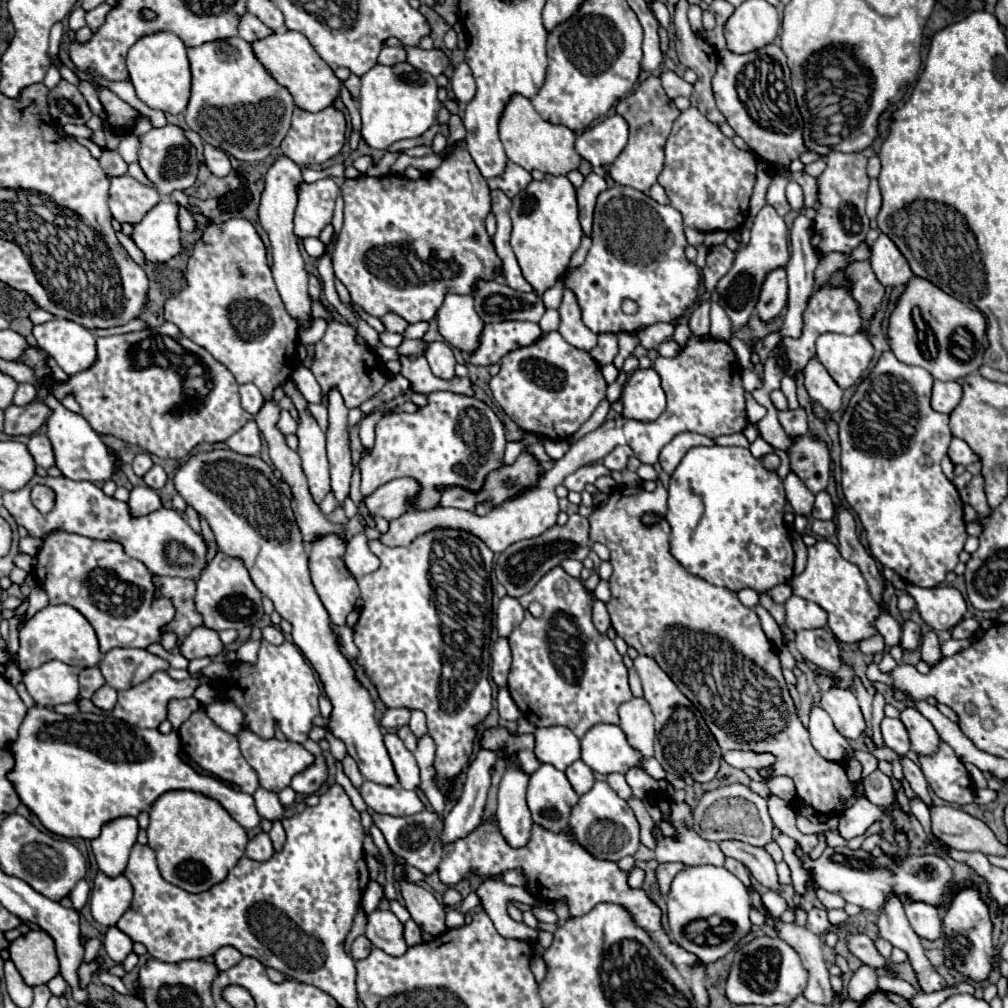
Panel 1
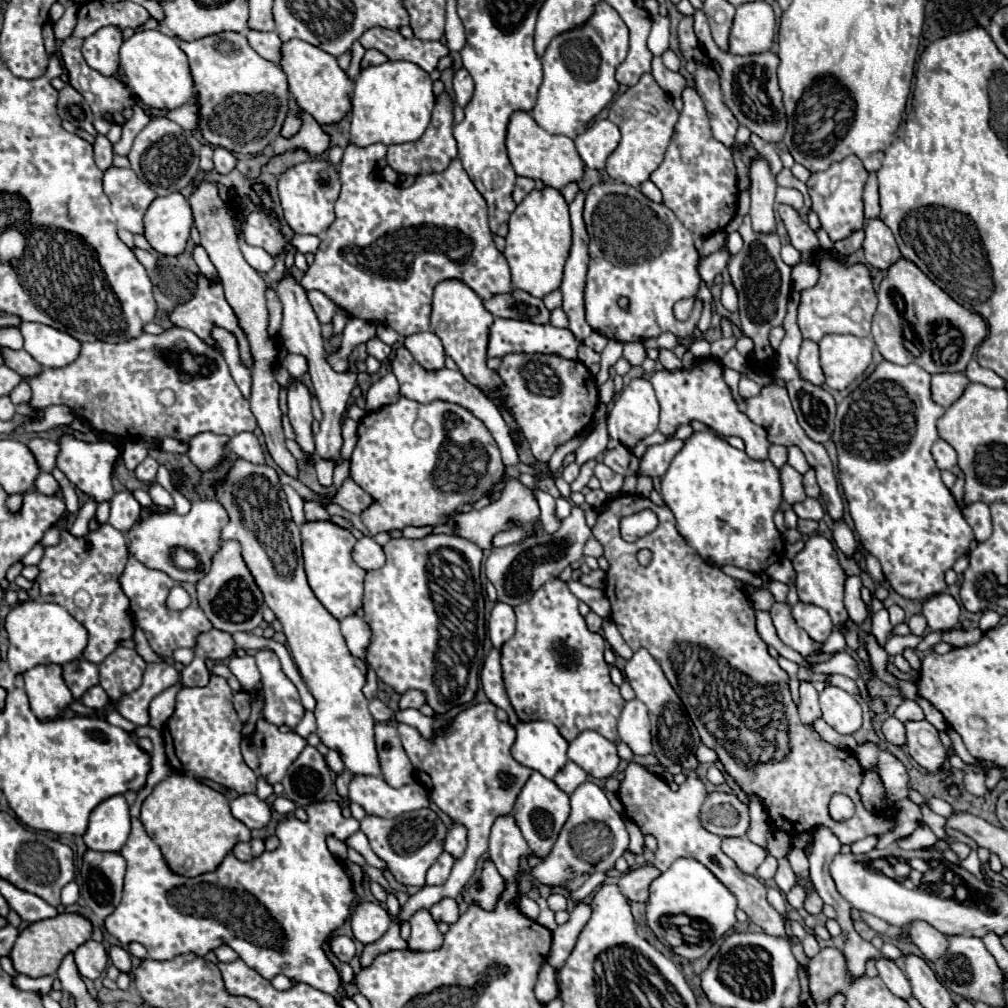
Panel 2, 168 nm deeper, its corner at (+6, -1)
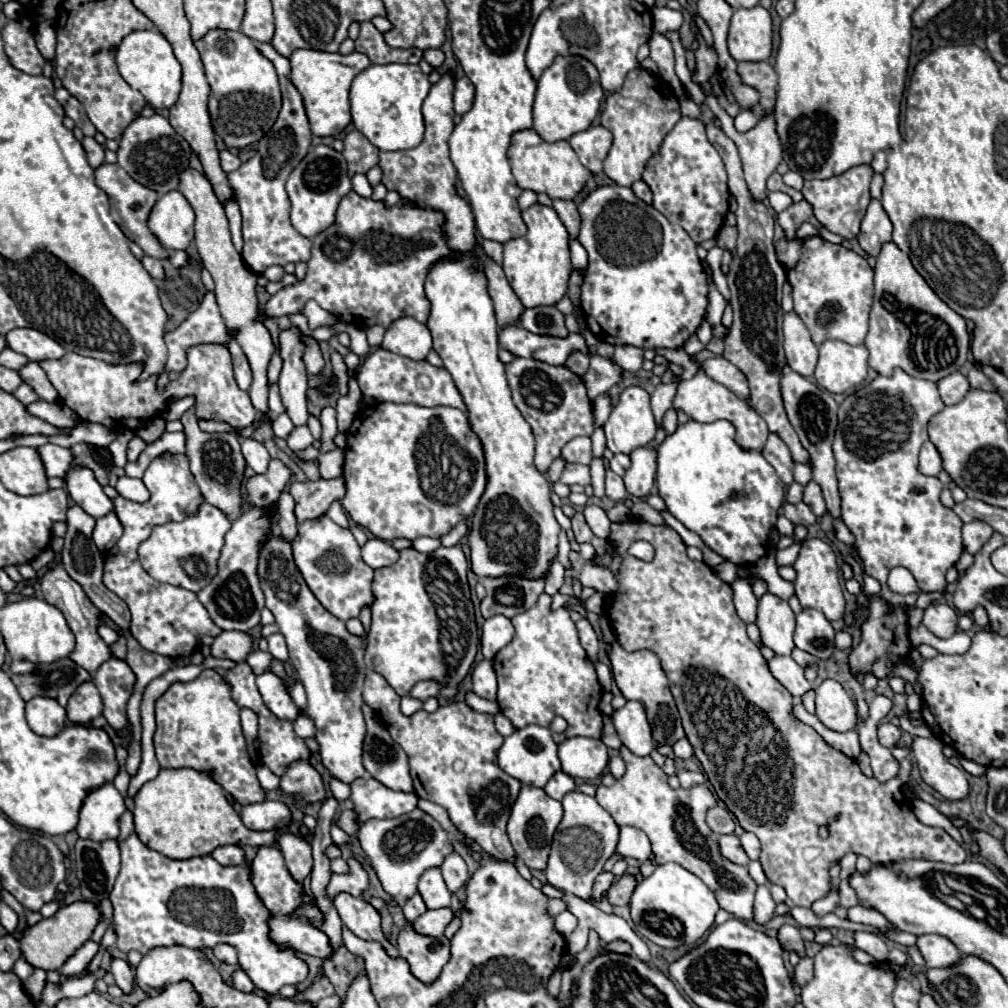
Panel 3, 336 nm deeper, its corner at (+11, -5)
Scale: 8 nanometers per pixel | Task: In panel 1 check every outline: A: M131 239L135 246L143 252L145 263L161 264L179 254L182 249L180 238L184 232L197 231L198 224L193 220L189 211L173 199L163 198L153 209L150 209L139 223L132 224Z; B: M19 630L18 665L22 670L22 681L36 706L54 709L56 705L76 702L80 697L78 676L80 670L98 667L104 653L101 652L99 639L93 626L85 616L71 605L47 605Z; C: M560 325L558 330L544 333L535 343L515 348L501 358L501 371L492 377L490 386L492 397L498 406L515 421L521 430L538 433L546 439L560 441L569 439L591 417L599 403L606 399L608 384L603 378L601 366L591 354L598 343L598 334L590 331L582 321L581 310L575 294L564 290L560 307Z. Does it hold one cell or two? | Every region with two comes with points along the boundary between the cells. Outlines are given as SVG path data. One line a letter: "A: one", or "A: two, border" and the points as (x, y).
A: two, border (179, 205), (177, 208), (177, 223), (183, 232)
B: two, border (80, 669), (52, 659), (22, 672)
C: two, border (558, 330), (572, 346), (582, 348), (590, 353)

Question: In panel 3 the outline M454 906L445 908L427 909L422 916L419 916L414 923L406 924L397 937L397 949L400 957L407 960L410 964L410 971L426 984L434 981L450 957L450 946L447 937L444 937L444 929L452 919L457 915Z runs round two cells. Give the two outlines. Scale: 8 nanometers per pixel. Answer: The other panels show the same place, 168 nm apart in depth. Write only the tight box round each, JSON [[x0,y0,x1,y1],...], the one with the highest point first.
[[413,906,457,937],[397,923,450,984]]

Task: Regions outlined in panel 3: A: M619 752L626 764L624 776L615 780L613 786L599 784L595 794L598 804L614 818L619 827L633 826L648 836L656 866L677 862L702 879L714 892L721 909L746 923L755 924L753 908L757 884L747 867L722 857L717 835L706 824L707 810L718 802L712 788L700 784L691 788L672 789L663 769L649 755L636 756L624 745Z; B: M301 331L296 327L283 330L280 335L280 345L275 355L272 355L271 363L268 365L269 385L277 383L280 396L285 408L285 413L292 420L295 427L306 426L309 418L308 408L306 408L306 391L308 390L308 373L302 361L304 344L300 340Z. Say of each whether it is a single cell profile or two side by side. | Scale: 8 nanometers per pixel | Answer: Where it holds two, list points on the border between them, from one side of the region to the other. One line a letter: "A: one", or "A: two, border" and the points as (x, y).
A: one
B: two, border (278, 350), (282, 367), (277, 383)

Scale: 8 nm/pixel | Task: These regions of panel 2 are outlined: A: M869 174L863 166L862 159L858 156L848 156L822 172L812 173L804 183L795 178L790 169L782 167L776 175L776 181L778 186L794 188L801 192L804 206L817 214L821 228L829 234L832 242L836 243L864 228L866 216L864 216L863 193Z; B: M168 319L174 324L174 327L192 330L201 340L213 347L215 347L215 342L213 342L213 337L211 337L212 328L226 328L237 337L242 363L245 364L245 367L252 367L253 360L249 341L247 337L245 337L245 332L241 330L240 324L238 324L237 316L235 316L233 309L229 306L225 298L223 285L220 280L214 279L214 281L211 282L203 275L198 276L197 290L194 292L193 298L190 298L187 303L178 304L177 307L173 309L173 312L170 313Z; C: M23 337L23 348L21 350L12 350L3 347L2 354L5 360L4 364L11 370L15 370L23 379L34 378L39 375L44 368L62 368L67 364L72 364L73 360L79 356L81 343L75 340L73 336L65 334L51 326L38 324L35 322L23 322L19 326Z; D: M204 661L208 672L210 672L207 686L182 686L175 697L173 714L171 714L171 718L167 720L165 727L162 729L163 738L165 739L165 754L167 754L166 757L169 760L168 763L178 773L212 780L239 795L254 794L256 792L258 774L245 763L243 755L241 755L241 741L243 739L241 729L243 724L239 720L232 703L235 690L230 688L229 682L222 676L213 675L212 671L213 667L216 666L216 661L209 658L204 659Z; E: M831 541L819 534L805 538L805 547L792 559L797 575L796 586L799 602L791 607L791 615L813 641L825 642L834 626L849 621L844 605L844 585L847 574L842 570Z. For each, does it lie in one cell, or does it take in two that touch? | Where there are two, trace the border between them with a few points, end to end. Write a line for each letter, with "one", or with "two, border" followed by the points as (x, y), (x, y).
A: two, border (803, 183), (806, 185), (811, 201), (811, 209)
B: one
C: two, border (21, 349), (24, 349), (42, 367)
D: one
E: two, border (799, 601), (814, 603), (821, 607), (828, 614), (834, 625)

